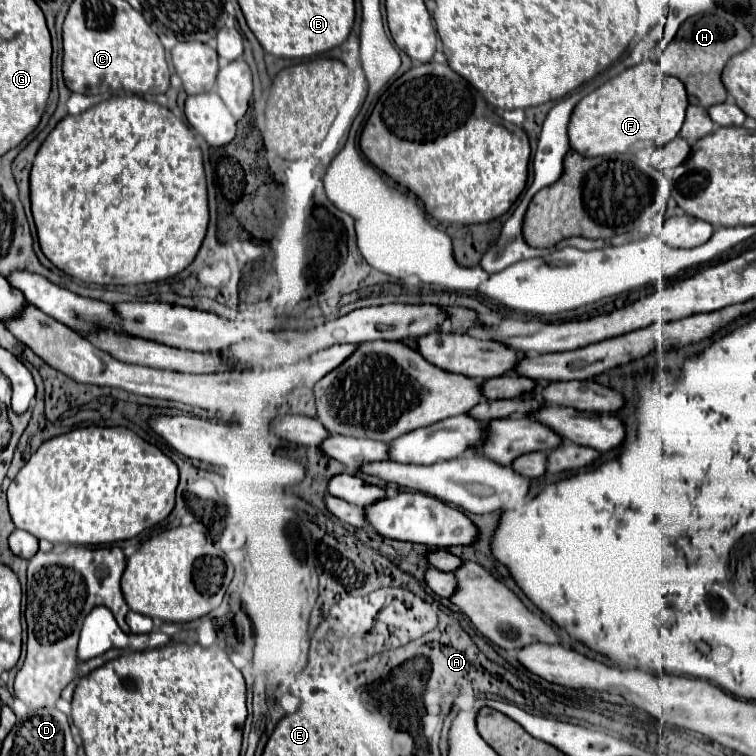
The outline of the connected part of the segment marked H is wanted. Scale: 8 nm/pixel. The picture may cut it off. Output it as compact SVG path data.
M714 9L684 21L678 37L666 47L658 63L666 75L678 77L686 85L690 103L696 103L708 109L716 103L726 101L728 97L720 81L720 71L724 69L726 61L750 45L752 45L752 33L732 13L724 9Z

